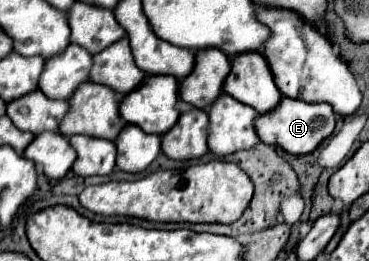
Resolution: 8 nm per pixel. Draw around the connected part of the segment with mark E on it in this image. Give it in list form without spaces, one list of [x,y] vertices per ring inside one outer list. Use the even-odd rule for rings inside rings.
[[[288,99],[282,101],[282,109],[278,109],[278,113],[270,115],[270,117],[262,117],[258,115],[258,137],[260,141],[274,145],[274,147],[282,147],[286,153],[294,155],[294,157],[302,157],[312,153],[324,139],[328,139],[336,127],[336,113],[330,109],[330,105],[322,103],[322,105],[310,105],[306,101],[294,101]]]

